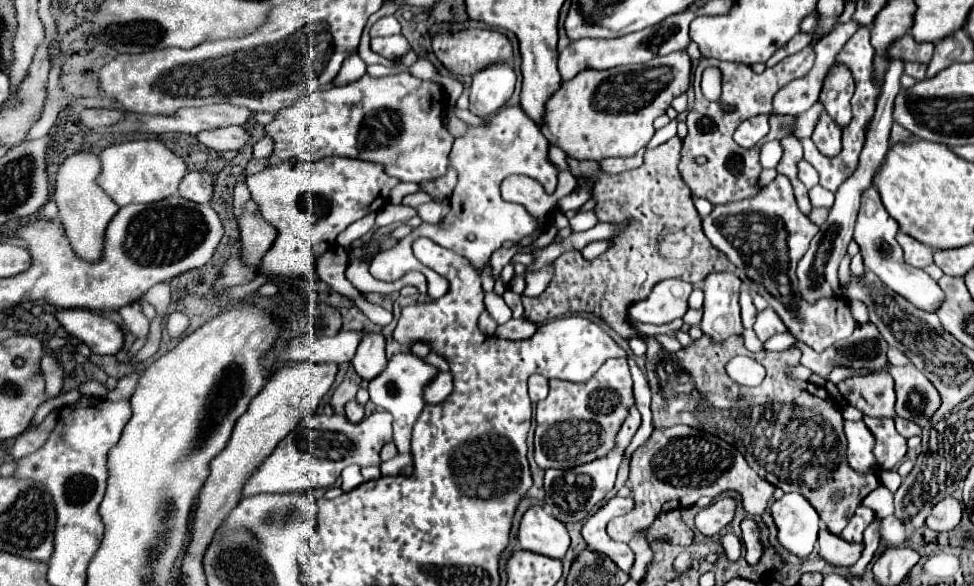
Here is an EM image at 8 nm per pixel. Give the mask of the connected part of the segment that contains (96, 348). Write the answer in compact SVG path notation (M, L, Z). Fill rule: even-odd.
M62 309L56 313L56 319L68 335L86 343L92 353L114 355L122 349L124 335L120 327L98 313L88 309Z

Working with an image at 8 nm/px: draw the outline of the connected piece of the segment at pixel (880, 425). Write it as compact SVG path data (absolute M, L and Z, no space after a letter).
M864 417L866 427L876 437L874 455L884 469L892 469L906 457L906 439L896 431L892 419L876 419L876 417Z

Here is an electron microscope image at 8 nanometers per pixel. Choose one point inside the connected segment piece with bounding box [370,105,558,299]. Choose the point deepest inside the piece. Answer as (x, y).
(485, 155)

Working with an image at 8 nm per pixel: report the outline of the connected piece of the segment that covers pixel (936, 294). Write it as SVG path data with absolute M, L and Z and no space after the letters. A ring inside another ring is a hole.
M874 185L868 187L862 193L862 203L860 203L860 211L858 211L858 219L856 219L856 231L854 231L854 239L860 245L860 253L864 257L866 269L874 271L882 279L884 285L888 285L890 289L894 289L896 293L906 297L912 305L926 309L926 311L934 311L938 307L938 303L944 299L944 293L930 275L926 275L924 271L920 271L916 267L906 265L902 249L894 239L896 231L898 231L898 223L884 209L880 195L878 195L878 189Z

